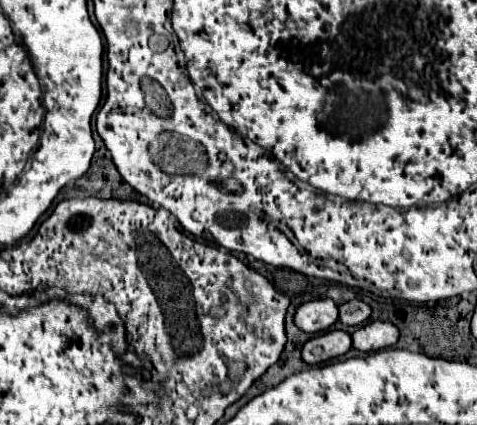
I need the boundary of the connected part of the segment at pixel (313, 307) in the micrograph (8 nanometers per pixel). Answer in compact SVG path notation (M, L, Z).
M319 299L309 301L297 307L295 311L295 325L305 333L319 333L329 329L339 317L339 309L331 299Z

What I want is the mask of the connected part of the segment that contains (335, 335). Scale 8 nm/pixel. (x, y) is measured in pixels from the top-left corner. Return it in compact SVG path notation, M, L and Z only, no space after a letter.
M335 329L335 331L329 331L329 333L309 339L301 347L301 359L309 365L317 365L317 363L325 363L329 359L341 357L349 349L351 349L349 333Z

